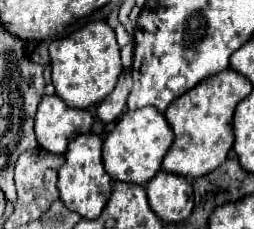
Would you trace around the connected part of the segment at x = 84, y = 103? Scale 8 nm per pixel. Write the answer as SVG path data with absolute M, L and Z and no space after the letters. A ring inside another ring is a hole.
M102 20L88 22L70 36L54 40L48 52L56 94L72 108L88 108L92 104L102 102L114 90L116 80L122 72L120 46L116 42L114 30Z

